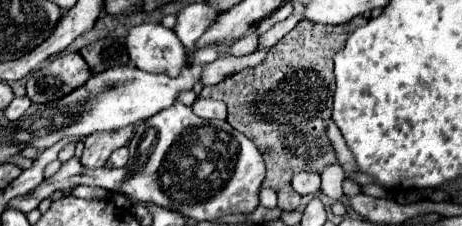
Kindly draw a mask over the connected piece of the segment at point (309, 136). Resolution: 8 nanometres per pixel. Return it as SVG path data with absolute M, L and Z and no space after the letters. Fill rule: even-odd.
M363 16L339 26L301 20L271 48L261 64L241 70L217 86L203 88L205 96L227 104L227 122L259 148L267 164L263 186L279 194L281 210L297 210L301 204L301 196L291 188L291 176L295 172L321 174L323 168L337 162L335 150L325 136L335 92L333 56L345 46L347 36L363 24L367 24Z

